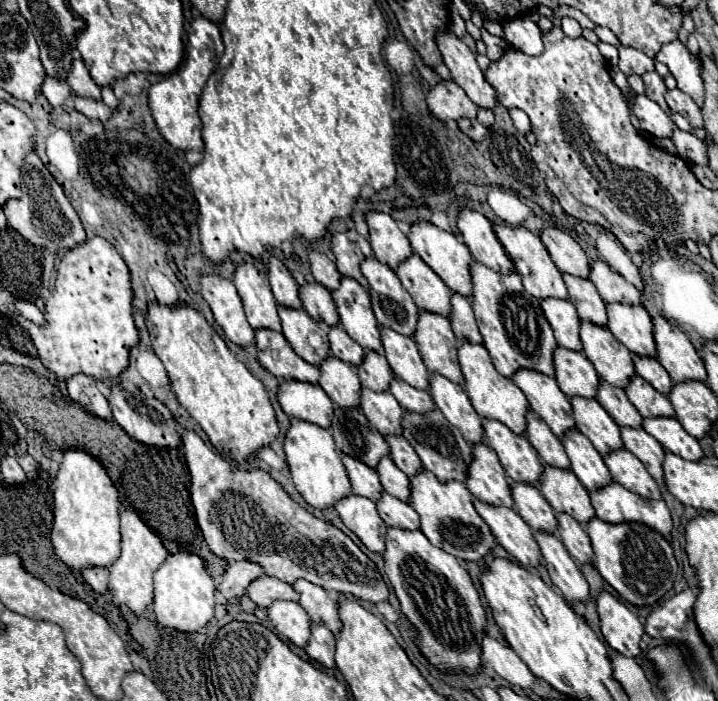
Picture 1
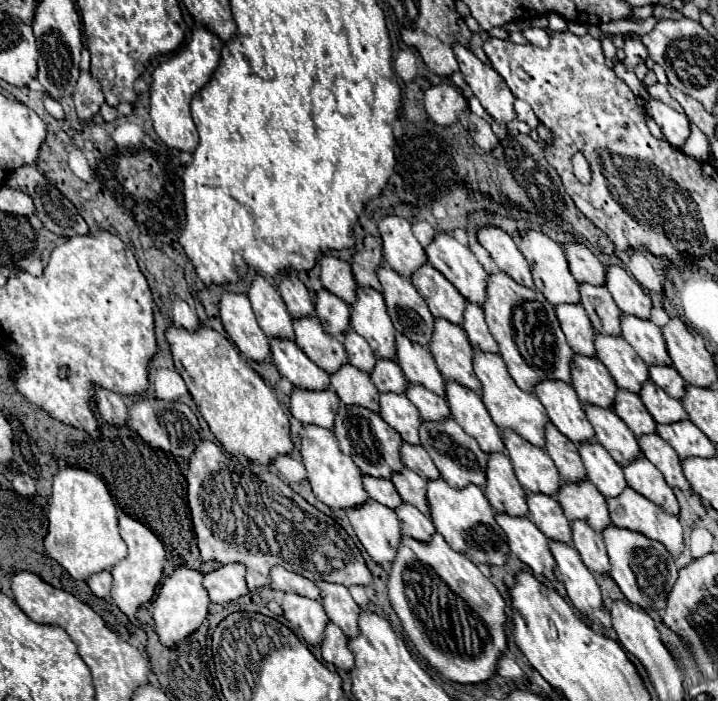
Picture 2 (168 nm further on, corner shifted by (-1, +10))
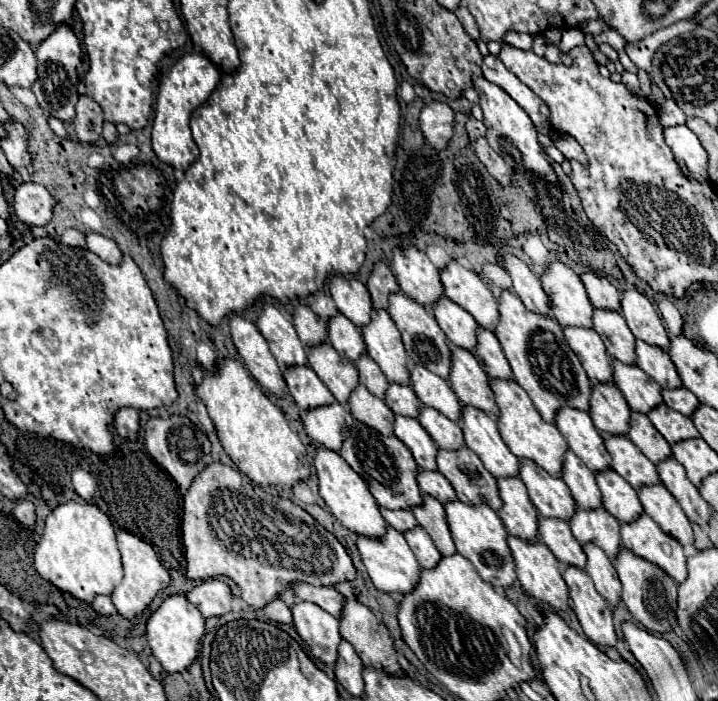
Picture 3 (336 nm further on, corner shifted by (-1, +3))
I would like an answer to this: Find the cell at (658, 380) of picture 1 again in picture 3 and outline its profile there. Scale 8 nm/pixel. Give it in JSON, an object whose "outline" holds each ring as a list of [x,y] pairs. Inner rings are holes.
{"outline":[[[675,388],[675,390],[663,390],[663,400],[669,408],[681,412],[683,416],[693,416],[693,412],[699,408],[697,396],[689,392],[687,388]]]}

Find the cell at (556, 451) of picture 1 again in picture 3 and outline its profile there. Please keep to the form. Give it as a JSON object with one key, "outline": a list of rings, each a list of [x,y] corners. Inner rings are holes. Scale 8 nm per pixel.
{"outline":[[[569,450],[563,464],[563,482],[569,486],[577,508],[597,510],[601,508],[601,490],[597,488],[595,474]]]}

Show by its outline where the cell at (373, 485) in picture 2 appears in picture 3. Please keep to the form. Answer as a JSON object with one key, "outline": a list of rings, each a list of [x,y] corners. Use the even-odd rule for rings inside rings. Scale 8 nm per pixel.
{"outline":[[[381,508],[381,516],[387,520],[389,526],[393,526],[399,532],[407,532],[407,530],[417,526],[417,520],[415,520],[411,510],[387,510],[387,508]]]}

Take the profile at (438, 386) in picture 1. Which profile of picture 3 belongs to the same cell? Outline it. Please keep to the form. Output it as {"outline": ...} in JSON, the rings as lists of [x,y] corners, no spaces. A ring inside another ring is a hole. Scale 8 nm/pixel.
{"outline":[[[463,408],[461,428],[465,434],[467,448],[471,448],[483,466],[495,478],[519,476],[519,458],[503,442],[497,422],[477,408]]]}

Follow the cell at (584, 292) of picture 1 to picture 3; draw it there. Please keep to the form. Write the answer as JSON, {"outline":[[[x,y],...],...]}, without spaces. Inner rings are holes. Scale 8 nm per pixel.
{"outline":[[[595,308],[593,312],[593,328],[595,332],[603,338],[609,356],[615,360],[621,360],[623,364],[635,364],[637,354],[635,354],[635,336],[625,324],[625,318],[619,312],[613,310],[599,310]]]}

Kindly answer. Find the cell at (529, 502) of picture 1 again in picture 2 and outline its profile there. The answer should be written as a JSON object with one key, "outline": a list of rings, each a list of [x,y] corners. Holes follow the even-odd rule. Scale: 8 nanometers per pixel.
{"outline":[[[527,493],[527,505],[531,515],[529,519],[539,527],[541,533],[545,533],[549,539],[571,543],[569,521],[555,497],[543,493]]]}

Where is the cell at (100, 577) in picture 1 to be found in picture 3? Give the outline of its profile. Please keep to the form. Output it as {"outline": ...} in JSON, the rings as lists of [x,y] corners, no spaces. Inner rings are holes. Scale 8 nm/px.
{"outline":[[[97,596],[97,600],[93,602],[93,610],[97,614],[103,614],[103,616],[115,614],[115,606],[113,606],[113,602],[111,602],[109,596]]]}

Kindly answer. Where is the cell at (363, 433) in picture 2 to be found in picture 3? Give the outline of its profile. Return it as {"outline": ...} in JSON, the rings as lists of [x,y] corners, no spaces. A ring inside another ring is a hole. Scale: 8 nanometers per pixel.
{"outline":[[[357,422],[351,430],[349,438],[343,442],[343,448],[339,450],[341,458],[369,484],[371,494],[375,500],[389,510],[409,510],[413,506],[423,504],[423,496],[417,484],[419,466],[409,452],[409,448],[395,436],[383,436],[375,432],[373,428]]]}

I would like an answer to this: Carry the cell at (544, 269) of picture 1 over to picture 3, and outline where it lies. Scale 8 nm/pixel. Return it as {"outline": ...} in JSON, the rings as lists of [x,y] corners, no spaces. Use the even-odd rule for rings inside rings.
{"outline":[[[551,262],[539,280],[551,300],[551,316],[555,316],[561,326],[593,328],[593,304],[581,278],[569,266]]]}

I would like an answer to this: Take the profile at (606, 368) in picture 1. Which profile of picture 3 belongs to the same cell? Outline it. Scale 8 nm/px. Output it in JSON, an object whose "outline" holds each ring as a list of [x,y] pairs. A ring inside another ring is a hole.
{"outline":[[[613,360],[613,376],[615,376],[615,386],[623,392],[633,412],[647,414],[663,404],[661,388],[657,388],[657,384],[653,384],[653,380],[649,380],[649,376],[641,372],[641,368]]]}

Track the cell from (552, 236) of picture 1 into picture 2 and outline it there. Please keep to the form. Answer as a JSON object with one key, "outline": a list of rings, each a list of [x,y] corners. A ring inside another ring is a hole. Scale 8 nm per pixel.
{"outline":[[[563,243],[563,249],[569,261],[571,275],[579,283],[593,283],[593,285],[605,283],[605,267],[583,243]]]}

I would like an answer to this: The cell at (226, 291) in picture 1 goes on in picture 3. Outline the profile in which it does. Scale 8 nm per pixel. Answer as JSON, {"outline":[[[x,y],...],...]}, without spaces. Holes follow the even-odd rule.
{"outline":[[[233,314],[229,318],[229,326],[231,326],[233,344],[235,344],[237,352],[241,354],[247,370],[253,374],[253,378],[267,392],[283,396],[287,390],[283,374],[267,346],[267,340],[261,336],[257,326],[253,322],[243,320],[239,314]]]}

